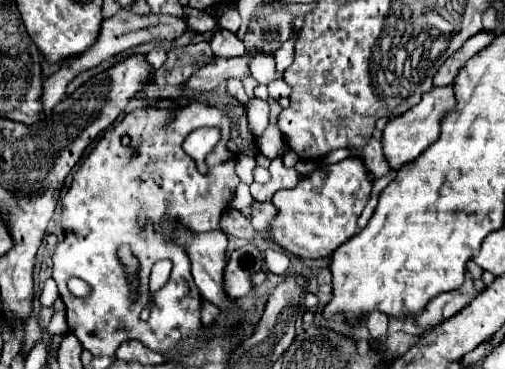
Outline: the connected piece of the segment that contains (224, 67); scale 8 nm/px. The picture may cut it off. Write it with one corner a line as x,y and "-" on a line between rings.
250,48
246,50
244,56
234,56
234,58
214,58
208,66
200,68
196,74
192,74
192,78
186,82
188,90
182,92
182,96
192,98
192,96
200,96
202,92
210,92
212,88
216,88
218,84
230,80
230,78
238,78
244,80
250,76
250,60
256,56
262,56
262,50

